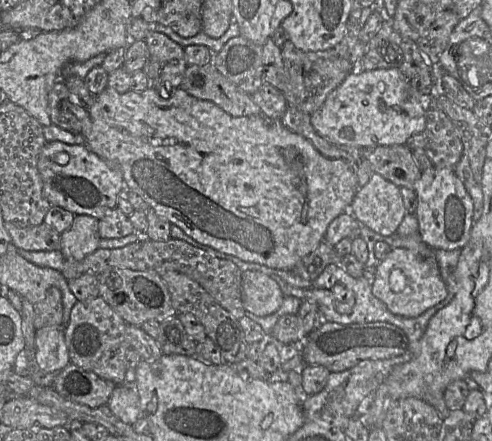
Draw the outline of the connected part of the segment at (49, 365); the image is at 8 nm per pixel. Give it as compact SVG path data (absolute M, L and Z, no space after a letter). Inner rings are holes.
M45 326L36 331L36 368L46 372L60 372L70 363L63 326Z

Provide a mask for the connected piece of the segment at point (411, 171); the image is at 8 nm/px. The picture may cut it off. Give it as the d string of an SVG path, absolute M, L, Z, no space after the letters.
M406 145L382 146L362 151L373 173L397 185L414 190L422 171Z

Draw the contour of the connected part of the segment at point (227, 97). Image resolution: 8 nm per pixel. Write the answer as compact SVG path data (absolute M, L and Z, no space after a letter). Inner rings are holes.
M212 64L188 65L180 85L189 95L211 101L233 116L261 116L260 108Z

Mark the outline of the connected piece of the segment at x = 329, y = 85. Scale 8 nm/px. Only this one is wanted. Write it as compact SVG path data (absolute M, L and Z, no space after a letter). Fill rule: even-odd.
M288 39L281 51L286 68L286 93L283 95L287 100L288 106L295 107L309 115L322 107L327 96L354 69L353 64L340 58L333 49L317 52L303 51Z

